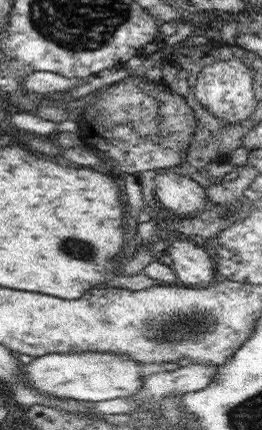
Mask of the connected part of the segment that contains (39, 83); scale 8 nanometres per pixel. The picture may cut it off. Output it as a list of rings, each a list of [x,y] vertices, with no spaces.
[[[35,71],[25,77],[23,84],[25,84],[25,89],[29,92],[52,95],[57,92],[66,94],[69,90],[87,82],[88,80],[66,78],[53,72]]]

